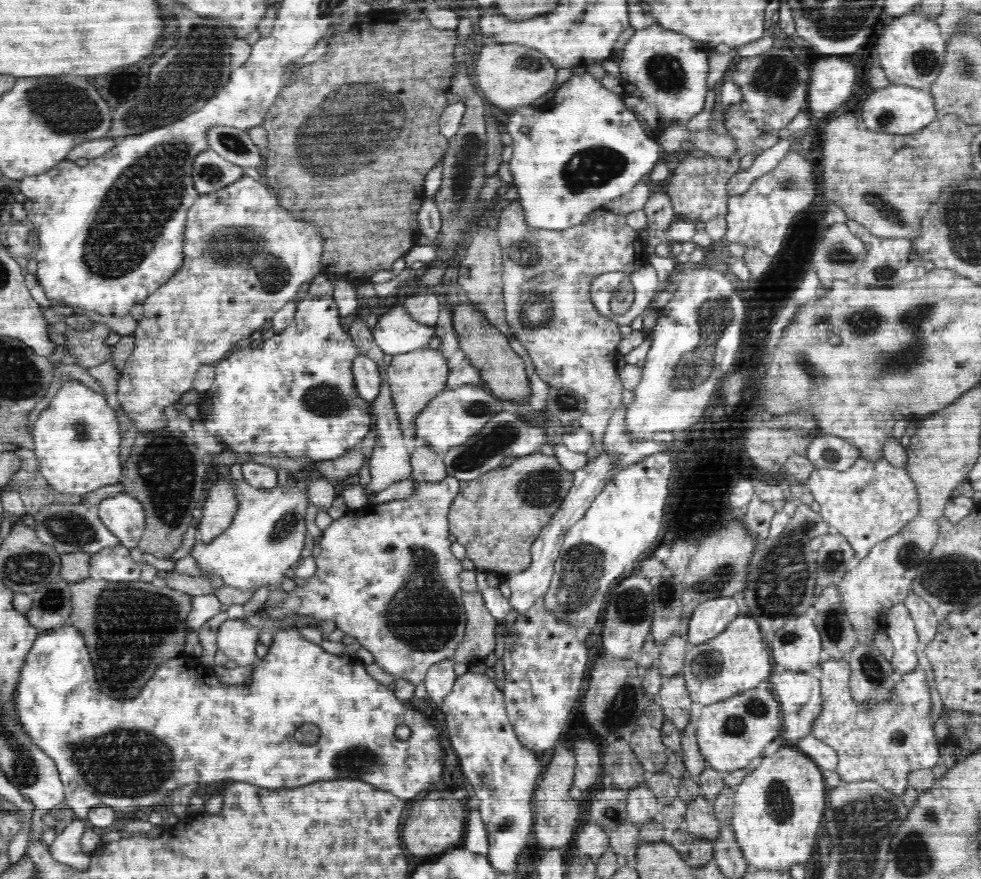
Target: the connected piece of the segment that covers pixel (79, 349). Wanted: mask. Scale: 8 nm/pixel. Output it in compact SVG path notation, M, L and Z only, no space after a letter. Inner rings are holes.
M92 324L90 330L74 330L66 328L64 338L66 339L65 350L76 358L76 364L82 368L98 366L103 362L111 360L112 347L106 345L111 331L102 324Z

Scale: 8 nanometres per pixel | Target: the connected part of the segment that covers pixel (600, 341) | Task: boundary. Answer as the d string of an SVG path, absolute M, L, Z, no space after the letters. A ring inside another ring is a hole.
M512 201L503 208L496 231L503 252L501 280L508 327L527 350L532 372L536 372L550 387L572 389L586 399L586 410L577 418L575 425L590 432L598 443L612 415L621 406L621 394L625 388L620 381L616 363L620 357L618 345L624 337L619 326L600 314L593 303L586 304L586 298L590 298L590 284L602 274L632 274L648 264L650 256L647 254L647 245L638 231L628 226L625 215L613 213L607 208L594 209L580 226L548 230L528 226L520 201Z

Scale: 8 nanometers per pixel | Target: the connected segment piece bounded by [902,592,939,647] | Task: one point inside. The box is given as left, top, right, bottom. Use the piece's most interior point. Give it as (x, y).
(926, 623)

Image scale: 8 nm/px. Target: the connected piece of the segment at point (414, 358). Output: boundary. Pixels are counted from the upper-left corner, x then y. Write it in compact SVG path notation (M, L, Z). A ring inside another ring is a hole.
M427 346L412 350L412 352L398 354L392 357L387 368L387 380L390 385L391 398L394 402L398 422L408 443L415 443L413 432L413 419L428 404L436 398L440 392L447 388L447 378L450 368L448 360L444 358L442 351Z

